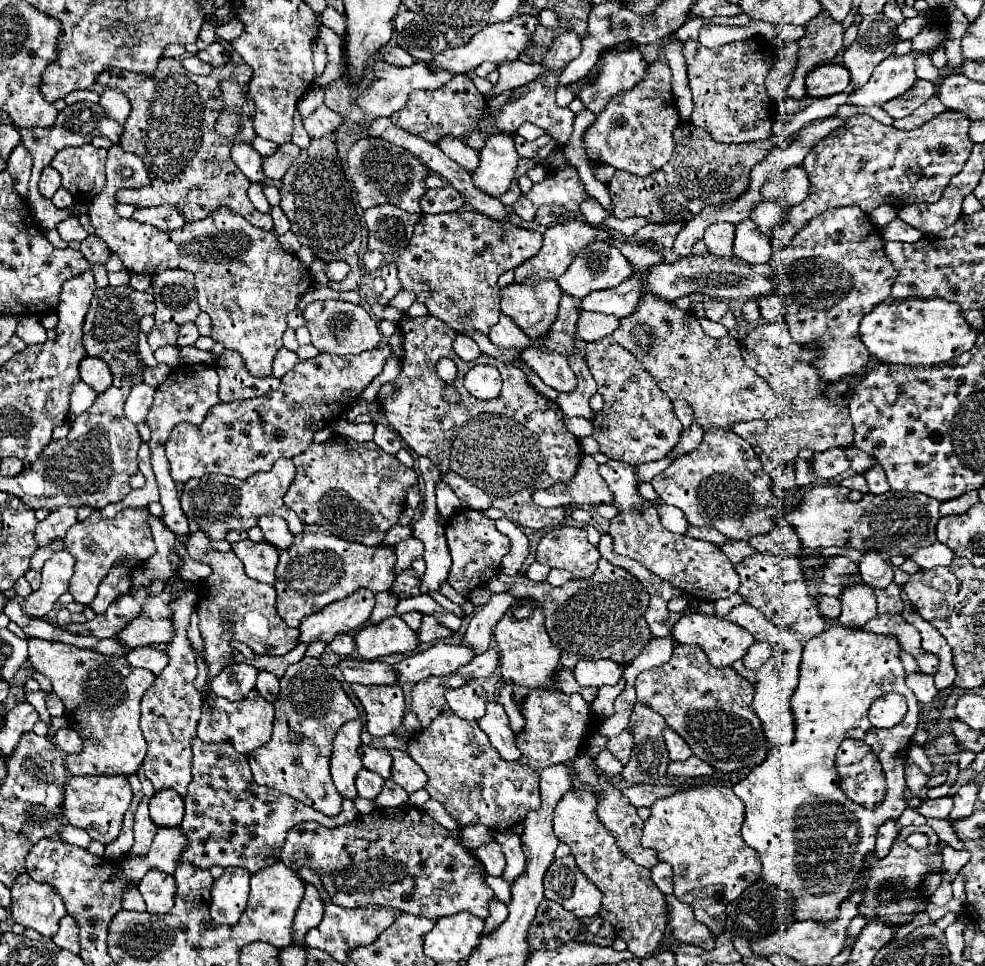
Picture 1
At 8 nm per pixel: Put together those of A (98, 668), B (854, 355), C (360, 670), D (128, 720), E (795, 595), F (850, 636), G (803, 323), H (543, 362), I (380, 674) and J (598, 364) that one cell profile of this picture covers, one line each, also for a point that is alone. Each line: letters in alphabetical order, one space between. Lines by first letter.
A D
B G
C I
E
F
H
J

